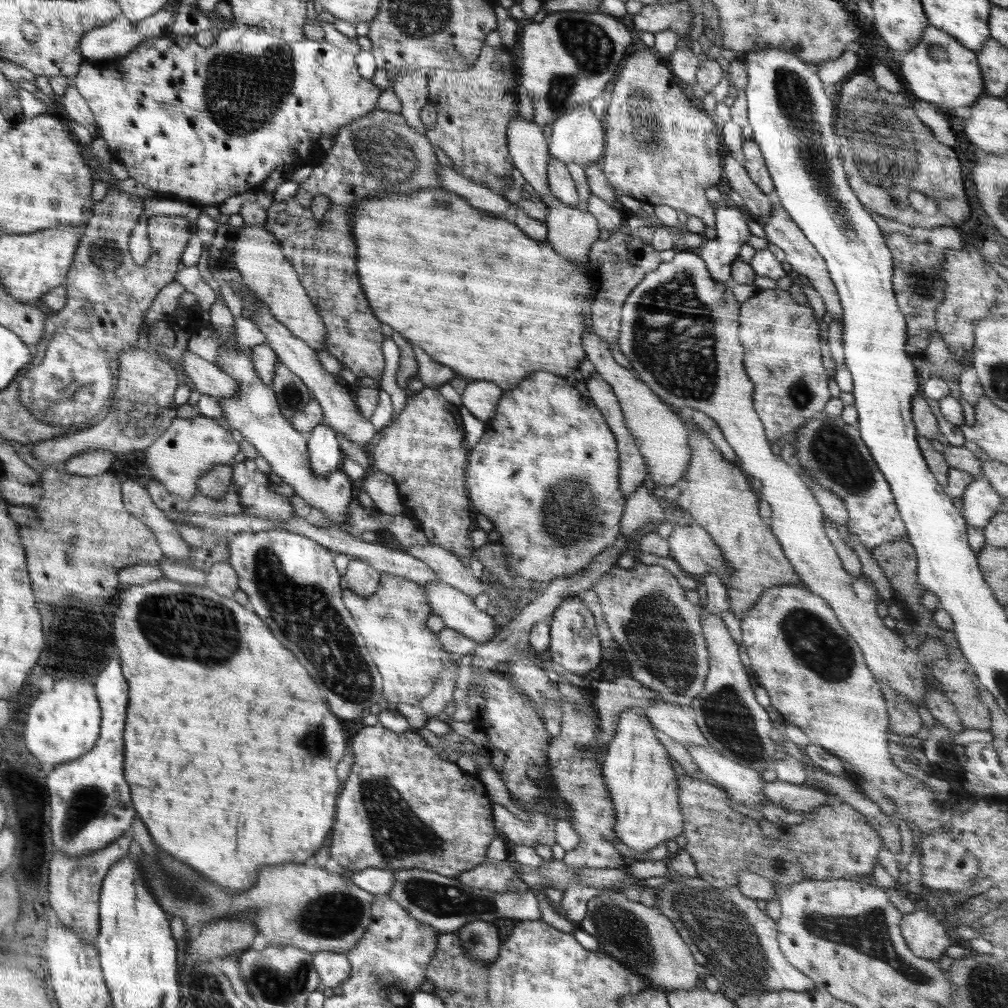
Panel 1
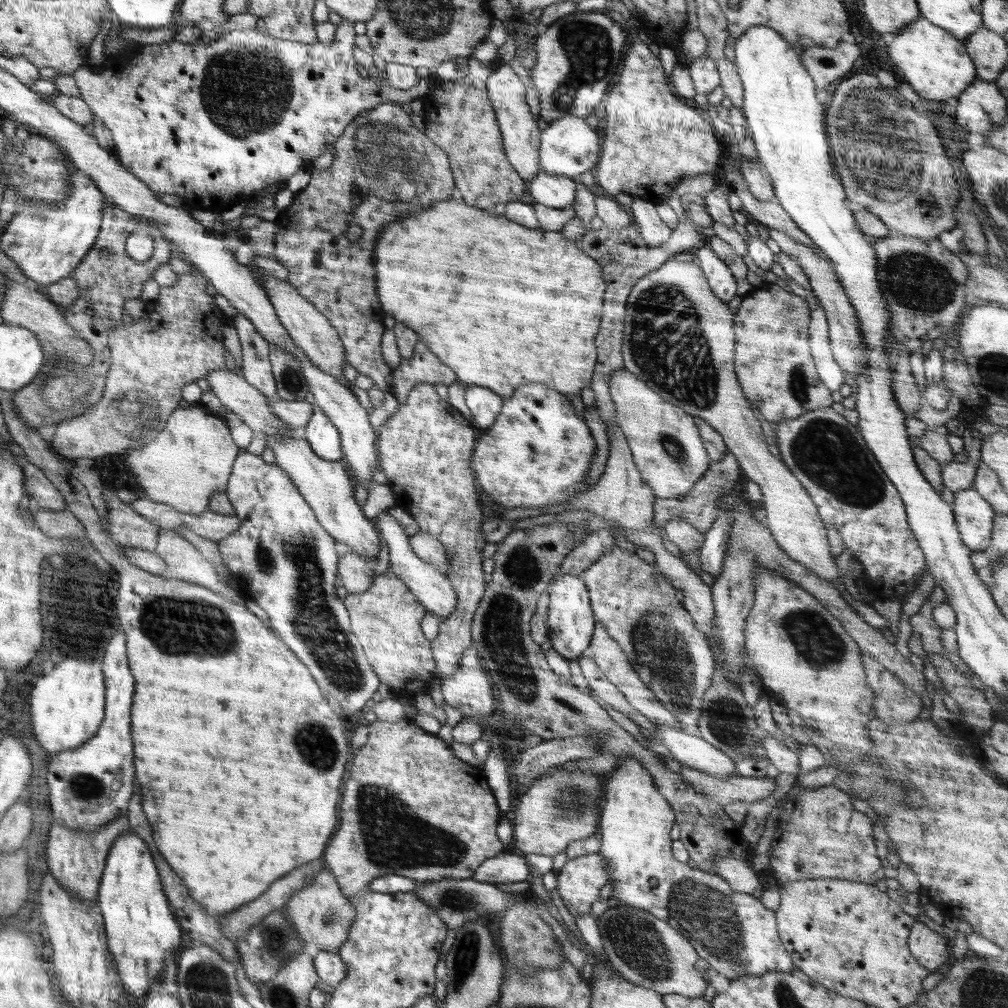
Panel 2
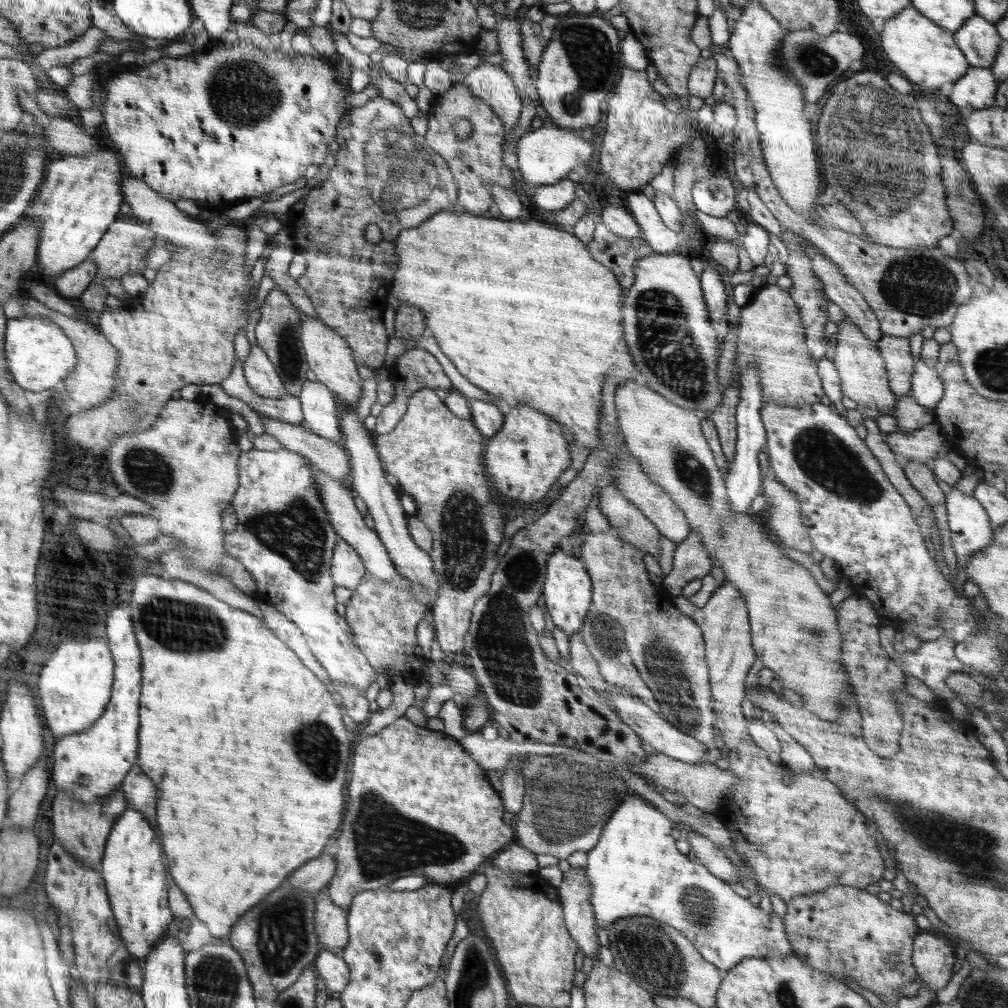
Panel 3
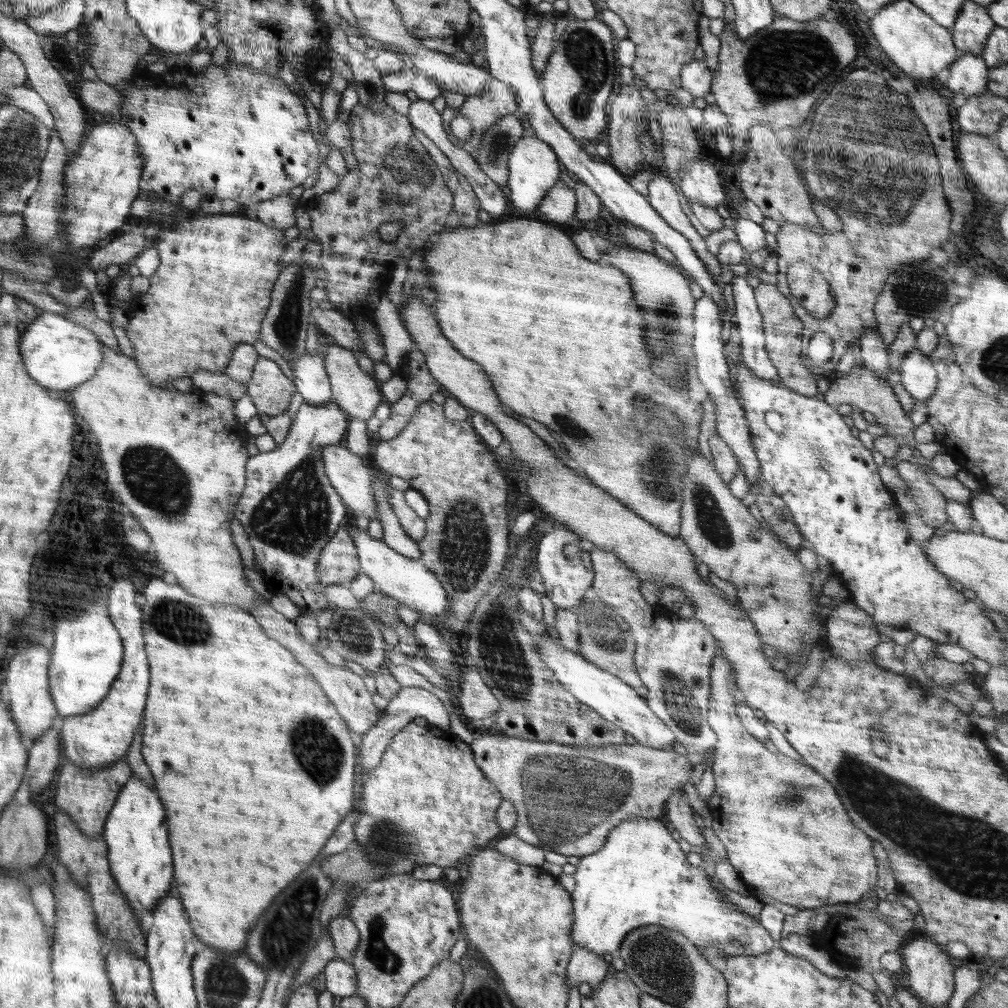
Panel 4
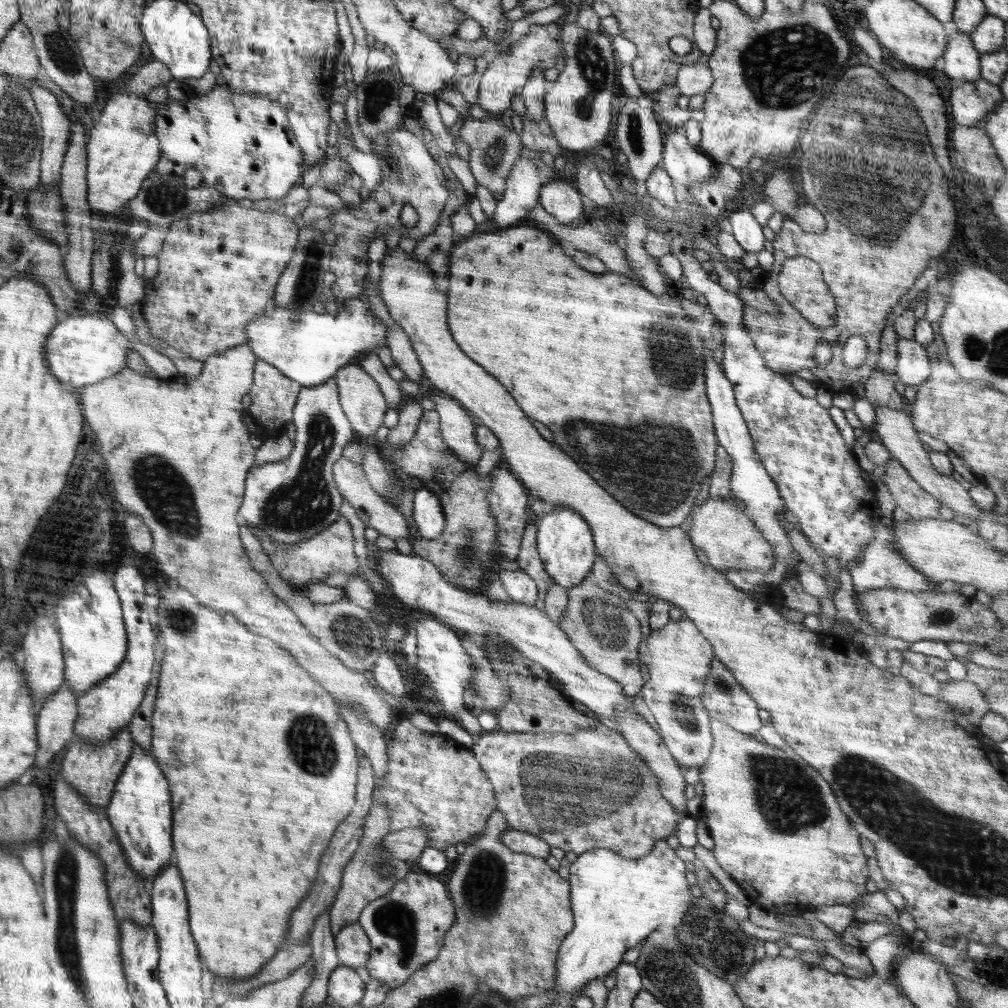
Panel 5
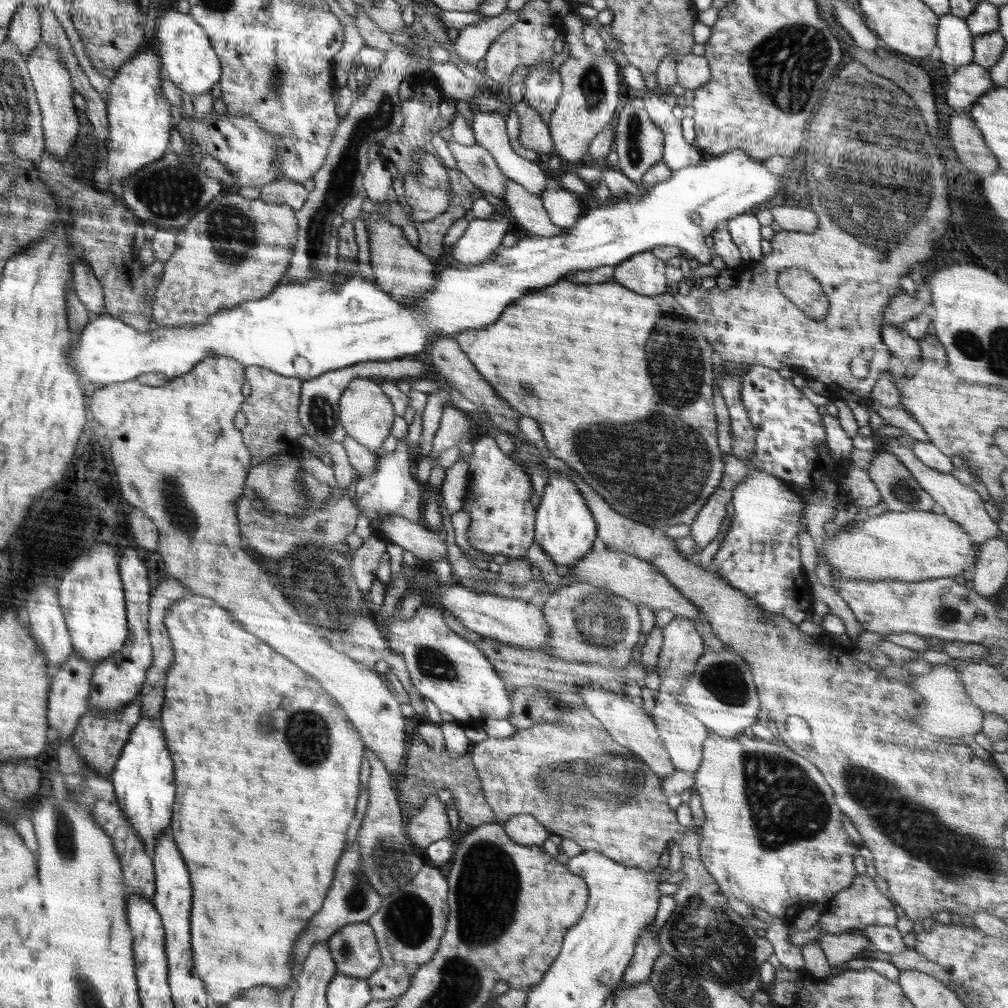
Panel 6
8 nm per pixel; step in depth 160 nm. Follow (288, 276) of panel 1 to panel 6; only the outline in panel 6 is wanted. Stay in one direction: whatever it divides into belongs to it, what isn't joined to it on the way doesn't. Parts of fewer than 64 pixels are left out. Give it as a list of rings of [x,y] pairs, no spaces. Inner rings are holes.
[[[353,378],[339,397],[339,419],[348,437],[363,444],[375,454],[383,453],[382,443],[391,434],[395,417],[393,404],[372,378]]]

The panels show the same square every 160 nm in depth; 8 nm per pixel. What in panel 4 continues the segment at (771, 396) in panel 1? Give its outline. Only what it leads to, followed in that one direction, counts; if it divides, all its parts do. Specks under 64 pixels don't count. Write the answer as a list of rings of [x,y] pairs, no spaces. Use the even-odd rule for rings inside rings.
[[[760,283],[754,287],[754,298],[762,317],[765,349],[777,370],[776,381],[802,396],[816,396],[819,393],[816,378],[811,370],[802,364],[801,359],[803,322],[794,314],[791,303],[778,292],[777,286],[771,283]]]

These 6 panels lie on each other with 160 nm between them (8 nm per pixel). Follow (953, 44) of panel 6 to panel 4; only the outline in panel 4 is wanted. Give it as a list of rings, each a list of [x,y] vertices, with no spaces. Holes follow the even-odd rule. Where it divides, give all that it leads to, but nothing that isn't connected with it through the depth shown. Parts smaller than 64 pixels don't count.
[[[960,53],[960,57],[949,66],[950,77],[945,83],[948,90],[964,98],[980,96],[988,91],[989,69],[981,56]]]

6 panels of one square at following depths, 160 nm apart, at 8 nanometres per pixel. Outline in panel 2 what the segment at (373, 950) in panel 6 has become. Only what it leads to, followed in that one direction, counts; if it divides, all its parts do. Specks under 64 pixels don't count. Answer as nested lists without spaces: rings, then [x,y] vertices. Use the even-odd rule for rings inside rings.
[[[328,868],[319,870],[313,879],[303,887],[300,887],[288,900],[283,915],[293,926],[297,935],[306,942],[314,942],[324,951],[335,952],[346,942],[352,924],[357,914],[354,898],[345,897],[340,890],[336,877]]]

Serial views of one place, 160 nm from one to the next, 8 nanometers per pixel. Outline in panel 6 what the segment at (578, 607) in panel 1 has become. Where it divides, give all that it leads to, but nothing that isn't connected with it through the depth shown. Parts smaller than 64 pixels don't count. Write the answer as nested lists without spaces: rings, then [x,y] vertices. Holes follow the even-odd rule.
[[[551,471],[548,474],[544,495],[535,511],[535,537],[546,556],[561,569],[568,569],[580,562],[592,549],[597,536],[597,524],[587,507],[585,498],[573,480],[565,474]]]

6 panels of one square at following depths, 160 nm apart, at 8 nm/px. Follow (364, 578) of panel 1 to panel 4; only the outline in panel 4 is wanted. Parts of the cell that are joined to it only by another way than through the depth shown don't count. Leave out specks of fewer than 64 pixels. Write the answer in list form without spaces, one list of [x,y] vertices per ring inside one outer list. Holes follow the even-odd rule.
[[[341,526],[322,549],[317,575],[323,586],[350,584],[361,573],[351,534]]]

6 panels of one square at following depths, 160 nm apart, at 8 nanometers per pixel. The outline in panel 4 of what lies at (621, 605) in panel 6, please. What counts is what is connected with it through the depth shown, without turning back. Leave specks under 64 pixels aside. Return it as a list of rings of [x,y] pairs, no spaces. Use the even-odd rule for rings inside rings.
[[[588,594],[583,601],[575,606],[579,622],[578,642],[580,652],[586,661],[596,667],[620,678],[625,684],[630,685],[640,697],[646,698],[647,688],[638,677],[638,670],[634,665],[636,641],[630,635],[628,623],[611,606],[602,602],[598,597]]]

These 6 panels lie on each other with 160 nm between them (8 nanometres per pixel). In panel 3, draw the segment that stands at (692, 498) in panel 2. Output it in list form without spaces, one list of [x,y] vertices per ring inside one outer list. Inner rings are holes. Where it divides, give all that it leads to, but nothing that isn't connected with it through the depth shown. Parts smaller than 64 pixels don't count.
[[[728,387],[725,391],[724,391],[724,396],[722,399],[722,402],[717,406],[717,409],[713,412],[713,414],[709,417],[709,419],[715,424],[715,427],[717,428],[717,434],[719,435],[719,440],[721,443],[721,449],[723,450],[724,456],[726,457],[727,460],[727,466],[728,466],[728,470],[726,470],[726,472],[724,472],[724,474],[728,473],[729,471],[729,467],[731,466],[731,464],[733,463],[734,457],[735,457],[735,452],[736,452],[736,440],[737,440],[737,422],[735,419],[735,414],[736,414],[736,409],[737,409],[737,404],[740,402],[740,396],[739,396],[739,390],[734,388],[734,387]],[[690,532],[684,541],[676,545],[673,569],[665,575],[662,588],[672,597],[680,596],[682,588],[688,582],[696,578],[702,579],[712,567],[712,561],[701,538]]]

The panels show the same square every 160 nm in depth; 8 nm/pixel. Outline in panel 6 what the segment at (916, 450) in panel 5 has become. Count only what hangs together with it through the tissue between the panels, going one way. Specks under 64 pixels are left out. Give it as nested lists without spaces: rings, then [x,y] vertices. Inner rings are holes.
[[[890,439],[888,441],[888,452],[892,452],[894,456],[898,457],[898,460],[910,471],[922,490],[928,492],[935,502],[945,510],[945,515],[950,520],[957,522],[968,533],[977,550],[985,540],[1000,536],[1001,530],[998,529],[996,516],[989,511],[986,503],[979,498],[978,493],[971,485],[960,483],[951,473],[941,473],[926,466],[914,454],[910,445],[904,446],[900,442]]]

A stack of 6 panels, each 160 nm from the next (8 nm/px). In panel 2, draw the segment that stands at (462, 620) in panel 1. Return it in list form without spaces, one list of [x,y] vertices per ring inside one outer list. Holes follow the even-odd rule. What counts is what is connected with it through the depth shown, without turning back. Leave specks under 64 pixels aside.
[[[387,510],[379,512],[378,528],[382,539],[386,541],[389,552],[389,572],[394,573],[410,589],[410,592],[430,612],[437,614],[442,620],[448,618],[457,608],[457,594],[450,584],[447,574],[440,572],[435,566],[418,558],[410,548],[409,536],[404,532],[400,523],[387,513]]]

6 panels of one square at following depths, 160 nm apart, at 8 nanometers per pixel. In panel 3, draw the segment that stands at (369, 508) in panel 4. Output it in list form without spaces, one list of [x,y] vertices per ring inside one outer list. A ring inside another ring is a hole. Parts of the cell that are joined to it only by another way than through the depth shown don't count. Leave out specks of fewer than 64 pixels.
[[[260,417],[264,432],[274,436],[284,449],[300,453],[311,462],[314,469],[349,485],[350,463],[348,453],[342,444],[336,444],[305,430],[300,424],[286,424],[268,417]]]

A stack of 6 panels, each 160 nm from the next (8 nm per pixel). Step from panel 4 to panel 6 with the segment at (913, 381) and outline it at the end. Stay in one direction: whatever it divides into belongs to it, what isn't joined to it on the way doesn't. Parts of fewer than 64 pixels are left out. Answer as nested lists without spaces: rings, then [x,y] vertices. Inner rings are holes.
[[[888,323],[882,325],[881,333],[884,344],[893,356],[900,359],[900,364],[910,368],[909,370],[918,369],[921,350],[917,339],[908,336],[899,327],[894,327]]]

